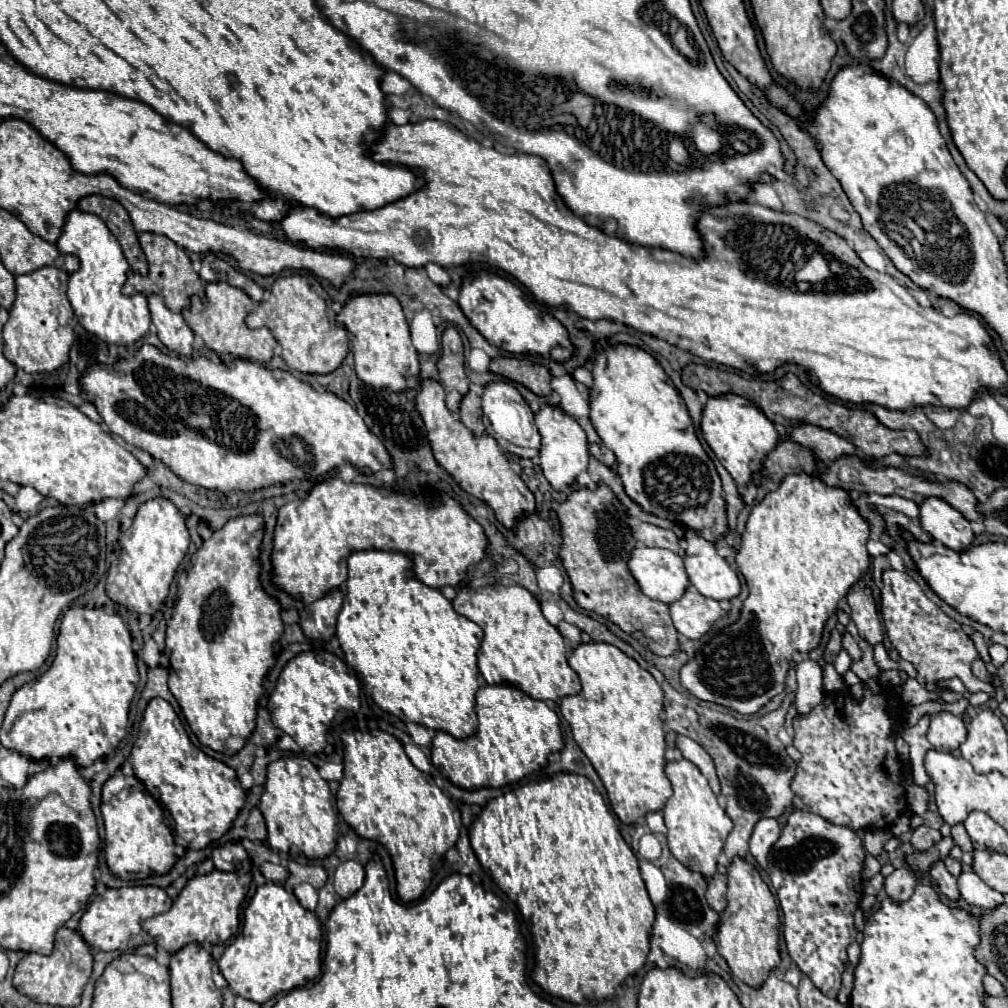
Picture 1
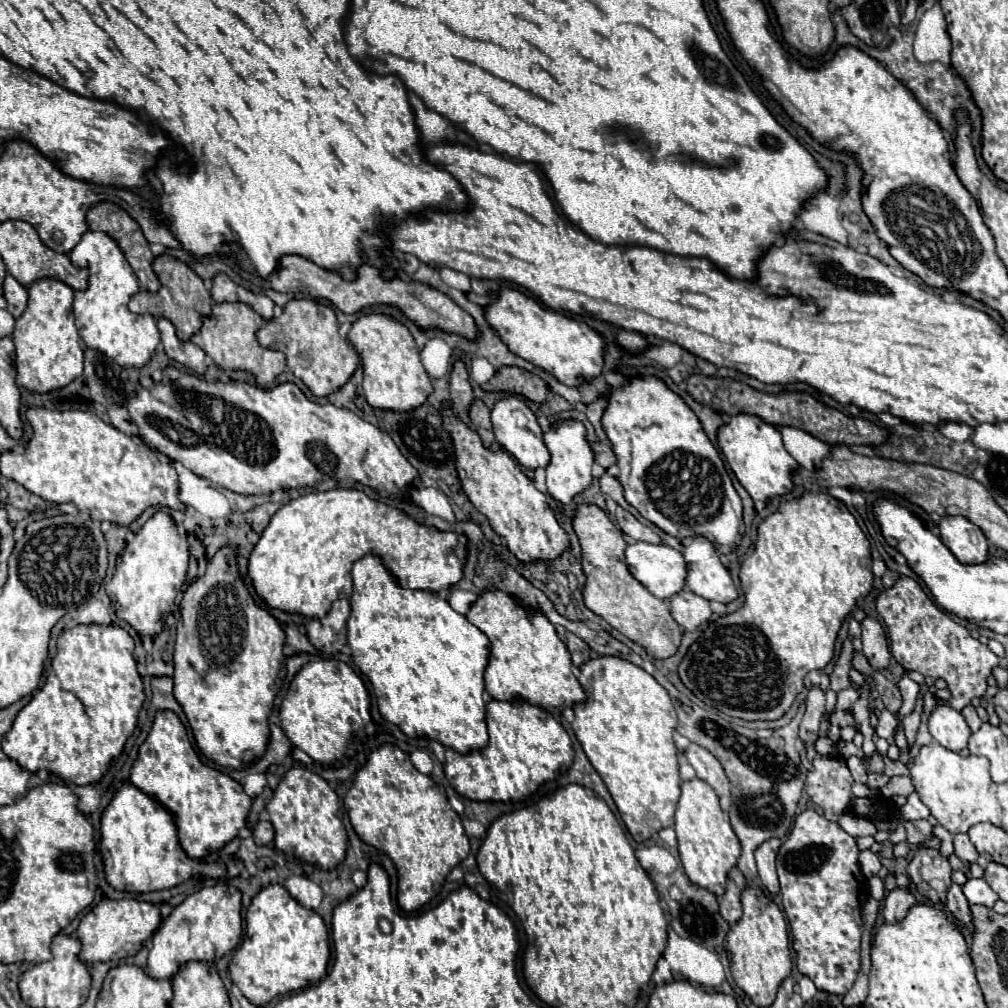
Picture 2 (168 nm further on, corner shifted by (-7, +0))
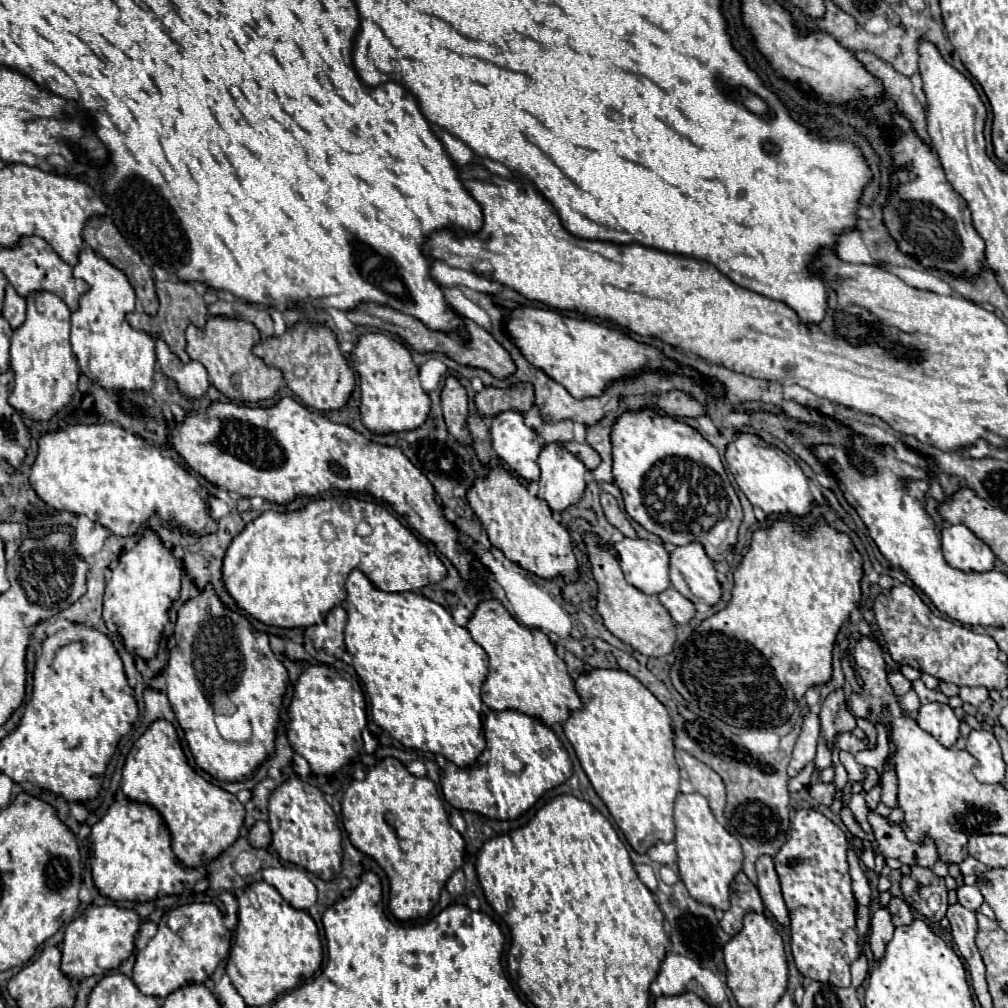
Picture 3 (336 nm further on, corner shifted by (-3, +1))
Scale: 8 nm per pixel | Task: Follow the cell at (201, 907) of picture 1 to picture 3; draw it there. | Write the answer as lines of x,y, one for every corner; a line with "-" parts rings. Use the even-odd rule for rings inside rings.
191,902
191,904
183,904
183,906
179,906
179,908
175,908
175,910
171,910
171,912
169,912
169,914
165,914
165,916
163,916
163,918
161,918
161,922
159,922
159,932
157,932
157,934
155,934
155,936
153,936
153,938
151,938
151,940
149,940
149,944
147,944
147,946
145,946
145,948
143,948
143,950
139,950
139,952
137,952
137,962
135,962
135,968
133,968
133,982
135,982
135,984
137,984
137,988
139,988
139,990
141,990
141,992
143,992
143,994
151,994
151,996
161,996
161,998
163,998
163,996
167,996
167,994
171,994
171,992
175,992
175,990
177,990
177,988
181,988
181,986
185,986
185,984
189,984
189,982
205,982
205,980
207,980
207,978
209,978
209,976
211,976
211,974
213,974
213,970
215,970
215,968
217,968
217,964
219,964
219,962
221,962
221,960
223,960
223,958
225,958
225,956
227,956
227,954
229,954
229,948
231,948
231,932
229,932
229,930
227,930
227,928
225,928
225,924
223,924
223,912
221,912
221,910
219,910
219,908
217,908
217,906
215,906
215,904
211,904
211,902
-
171,914
179,914
179,916
181,916
181,914
185,914
185,916
181,916
181,917
174,917
174,916
171,916
-
169,916
171,916
171,928
169,928
169,926
167,926
167,918
169,918
-
187,916
189,916
189,917
187,917
-
187,923
189,923
189,924
191,924
191,926
185,926
185,925
186,925
186,924
187,924
-
184,926
185,926
185,928
183,928
183,927
184,927
-
181,928
183,928
183,930
180,930
180,929
181,929
-
173,931
174,931
174,932
173,932
-
178,931
179,931
179,932
178,932

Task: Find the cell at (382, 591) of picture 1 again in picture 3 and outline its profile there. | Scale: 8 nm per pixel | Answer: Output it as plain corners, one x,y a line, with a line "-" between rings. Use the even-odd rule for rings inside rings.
353,570
347,578
347,626
345,626
345,644
347,644
347,652
353,658
353,668
359,674
359,678
363,680
367,694
371,698
371,716
373,722
377,726
381,726
385,732
389,732
393,738
397,738
403,746
407,748
415,748
415,750
423,750
423,752
433,752
433,754
443,754
449,762
457,764
457,766
471,766
477,760
477,754
481,754
485,750
485,734
483,734
483,700
481,700
481,686
483,680
489,672
489,658
487,652
471,638
469,630
463,626
457,626
455,620
451,618
451,614
437,602
427,600
421,594
415,592
383,592
379,588
375,588
371,584
371,580
361,572
361,570

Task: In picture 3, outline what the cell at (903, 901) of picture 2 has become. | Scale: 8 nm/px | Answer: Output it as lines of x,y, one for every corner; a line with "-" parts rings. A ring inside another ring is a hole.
877,908
871,916
871,934
869,934
869,944
871,950
875,954
875,960
881,958
881,954
885,952
885,942
889,942
889,938
893,938
893,920
891,920
891,912
889,908

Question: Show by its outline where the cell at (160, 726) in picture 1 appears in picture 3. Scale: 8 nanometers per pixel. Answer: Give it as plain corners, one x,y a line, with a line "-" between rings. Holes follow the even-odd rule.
155,720
133,744
123,768
121,790
127,798
159,810
171,832
173,852
185,866
197,868
209,864
239,838
245,806
235,794
207,782
189,766
177,730
167,720

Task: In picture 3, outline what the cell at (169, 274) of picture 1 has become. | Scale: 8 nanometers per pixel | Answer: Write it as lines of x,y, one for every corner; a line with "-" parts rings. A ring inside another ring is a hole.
177,282
177,286
165,286
165,290
157,290
157,296
159,308
156,315
149,316
149,314
145,314
145,312
137,312
137,310
135,310
135,312
129,312
129,314
127,314
127,322
129,322
135,330
145,330
145,332
149,332
153,338
155,338
155,334
157,334
159,338
163,338
163,340
171,346
171,350
173,350
183,362
187,362
189,356
187,356
187,352
185,352
185,346
187,346
185,330
191,322
197,324
197,326
203,326
203,324
205,324
207,320
207,304
204,297
201,296
193,286
181,284
181,282

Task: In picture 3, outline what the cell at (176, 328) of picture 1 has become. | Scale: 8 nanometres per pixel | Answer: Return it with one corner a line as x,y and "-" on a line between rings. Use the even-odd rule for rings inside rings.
157,338
157,362
161,364
159,368
163,370
163,374
175,380
185,396
199,398
205,394
209,386
209,376
201,362
181,362
161,338

